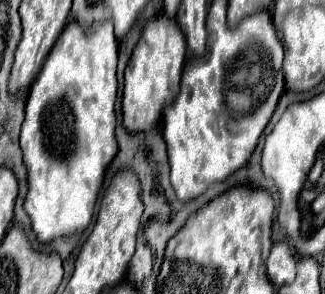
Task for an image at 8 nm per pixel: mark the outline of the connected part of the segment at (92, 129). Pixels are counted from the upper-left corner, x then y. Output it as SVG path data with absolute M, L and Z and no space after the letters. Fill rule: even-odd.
M77 21L69 23L45 59L35 83L29 89L25 105L25 121L21 129L21 151L29 171L29 193L25 211L31 217L33 231L41 243L87 229L93 217L93 205L103 185L105 169L117 155L115 141L115 97L117 97L117 39L111 21L91 25L89 29ZM51 101L67 101L75 113L75 153L67 161L47 157L43 137L39 137L39 117Z

